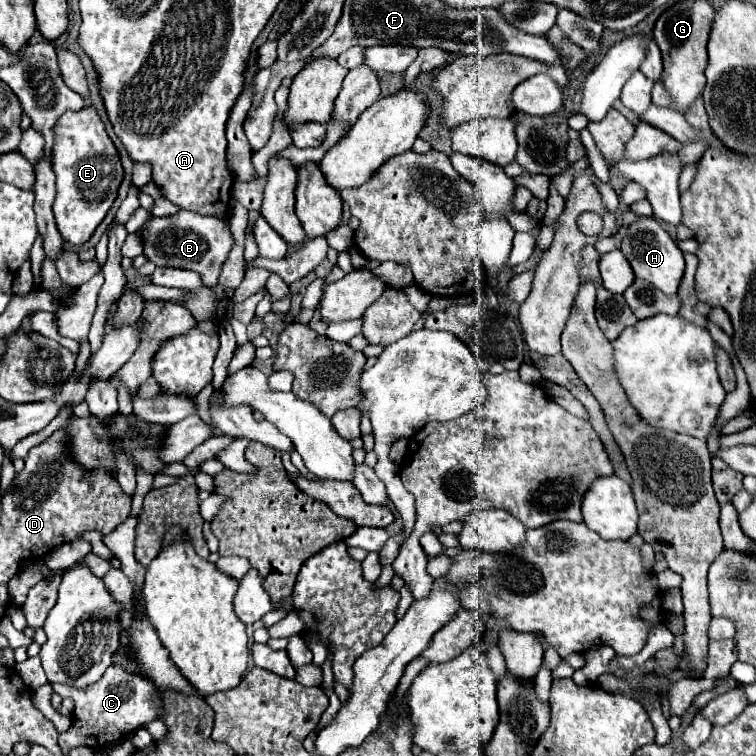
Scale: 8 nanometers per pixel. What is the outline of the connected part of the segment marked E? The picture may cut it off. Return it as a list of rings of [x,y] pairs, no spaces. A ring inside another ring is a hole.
[[[88,105],[80,113],[64,113],[64,117],[60,117],[60,125],[56,125],[52,169],[56,173],[58,189],[54,201],[58,231],[64,241],[72,245],[84,245],[112,207],[124,175],[114,143],[104,131],[104,123],[94,107]]]

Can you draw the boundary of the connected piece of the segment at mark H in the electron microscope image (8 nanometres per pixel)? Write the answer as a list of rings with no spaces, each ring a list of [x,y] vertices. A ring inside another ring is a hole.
[[[642,217],[638,223],[630,225],[628,235],[622,239],[620,251],[628,259],[632,271],[638,279],[652,283],[662,293],[676,295],[678,285],[684,275],[684,255],[678,249],[678,245],[672,241],[672,237],[652,217]]]

